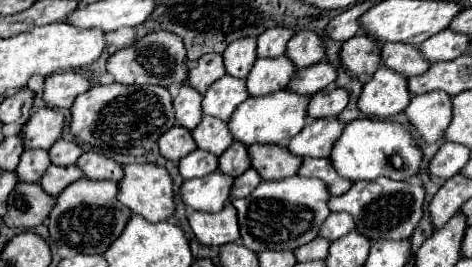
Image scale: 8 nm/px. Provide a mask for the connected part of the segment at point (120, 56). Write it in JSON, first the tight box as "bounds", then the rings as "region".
{"bounds":[106,31,188,87],"region":[[[154,31],[138,39],[134,45],[116,51],[108,57],[106,69],[114,75],[118,83],[124,85],[160,85],[168,87],[172,83],[184,83],[188,77],[188,59],[184,41],[176,33]]]}

